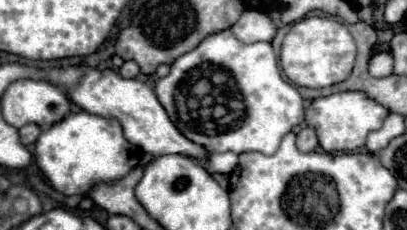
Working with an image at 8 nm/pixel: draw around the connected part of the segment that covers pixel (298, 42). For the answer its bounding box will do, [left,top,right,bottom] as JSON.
[281,17,355,87]

